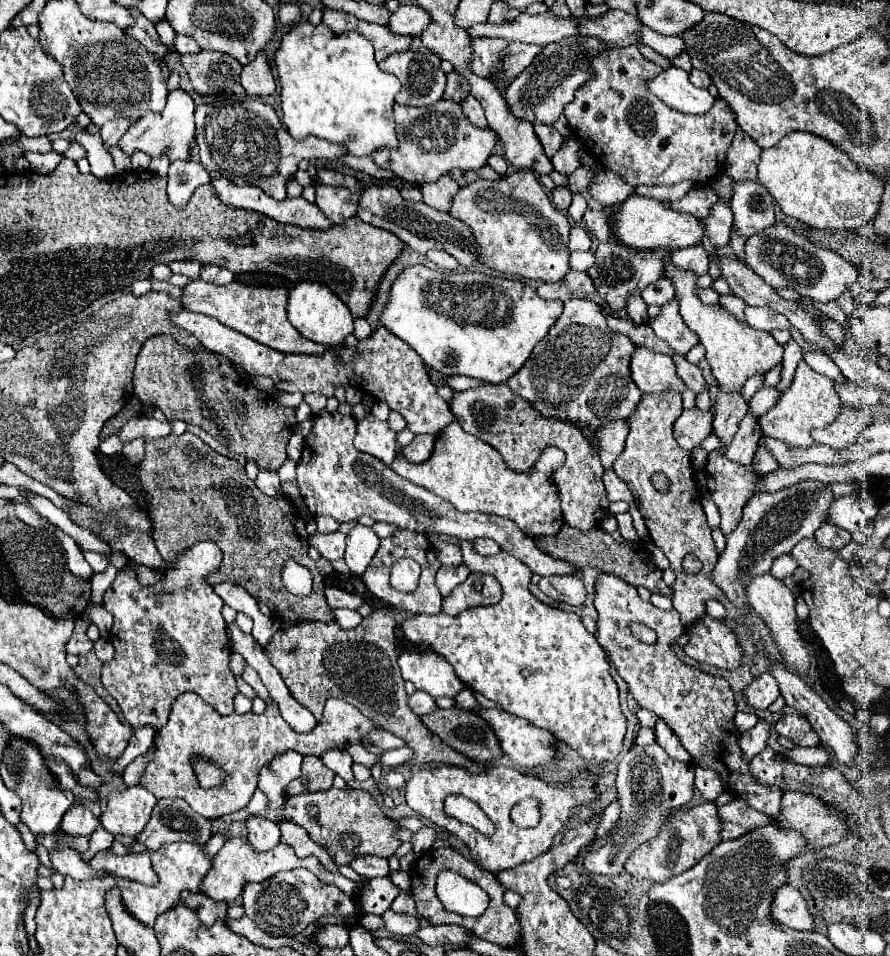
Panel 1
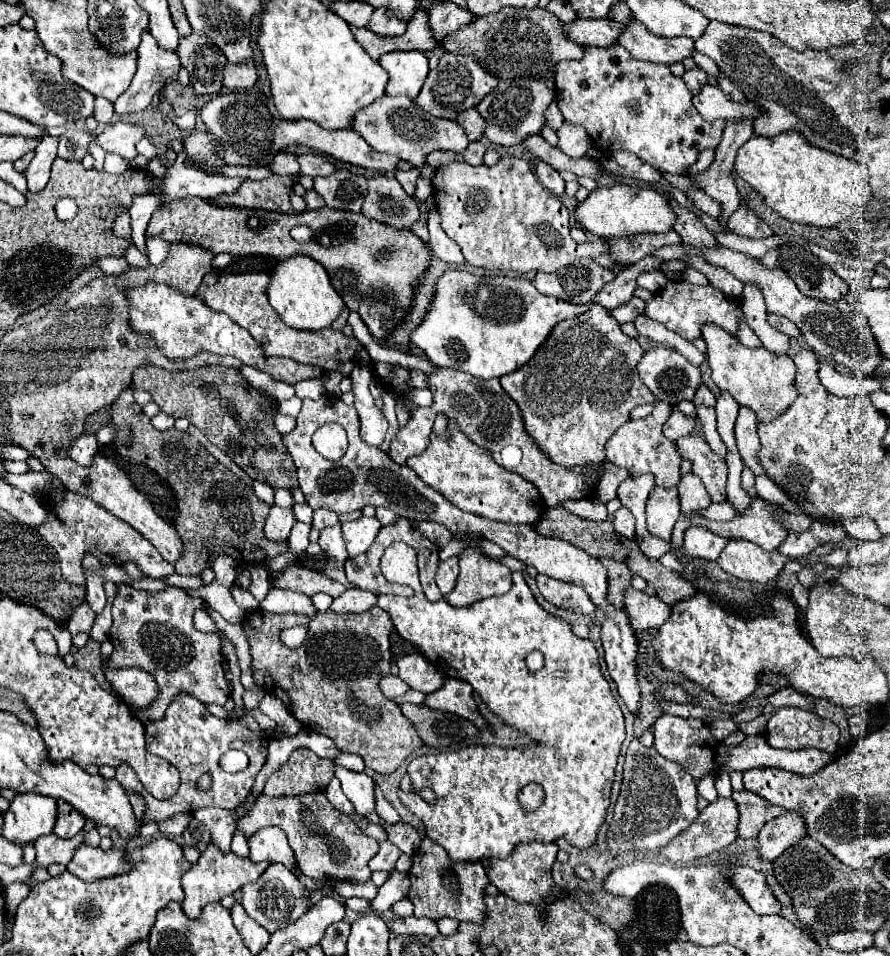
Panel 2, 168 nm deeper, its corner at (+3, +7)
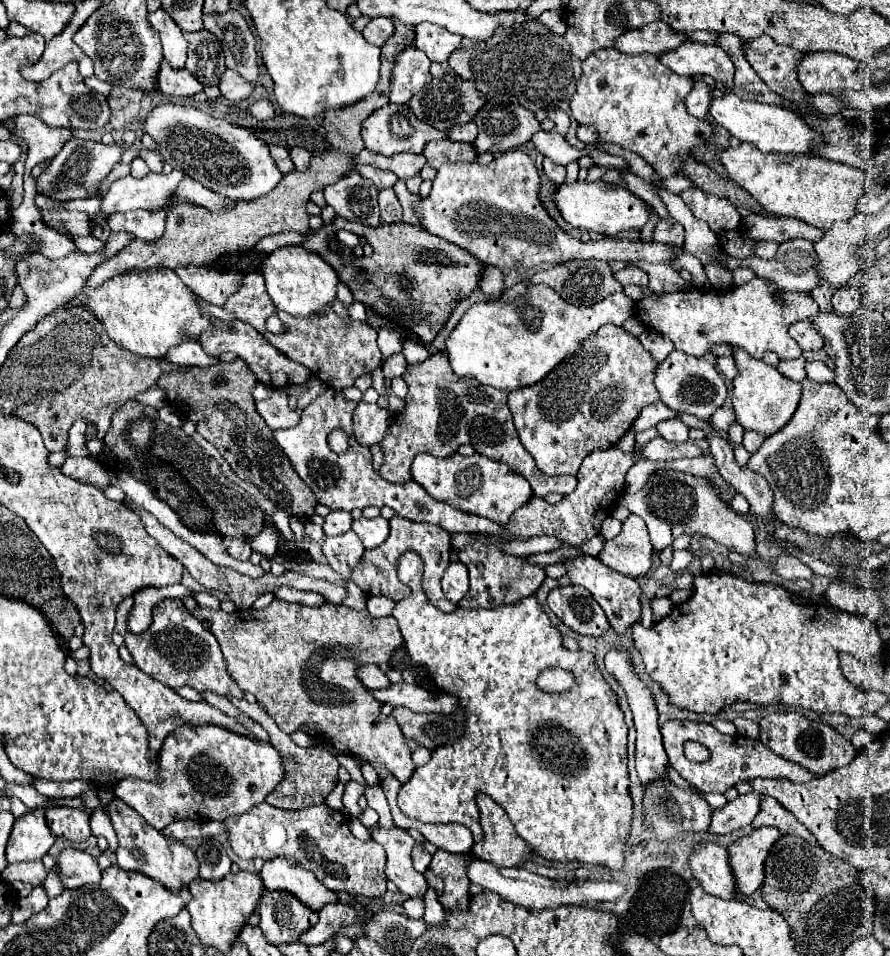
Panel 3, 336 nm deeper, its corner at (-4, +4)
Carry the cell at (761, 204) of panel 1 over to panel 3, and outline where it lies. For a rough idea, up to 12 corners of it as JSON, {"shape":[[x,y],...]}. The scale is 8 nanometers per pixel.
{"shape":[[748,215],[750,239],[804,237],[816,243],[824,231],[792,217]]}

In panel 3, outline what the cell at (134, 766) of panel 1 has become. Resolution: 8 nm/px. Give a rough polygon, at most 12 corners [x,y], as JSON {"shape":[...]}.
{"shape":[[120,799],[108,813],[120,869],[170,891],[198,879],[190,847],[148,827]]}

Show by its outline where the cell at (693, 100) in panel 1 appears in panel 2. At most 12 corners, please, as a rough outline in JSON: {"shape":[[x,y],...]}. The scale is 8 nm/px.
{"shape":[[705,84],[693,104],[705,120],[757,118],[753,102],[735,104]]}

